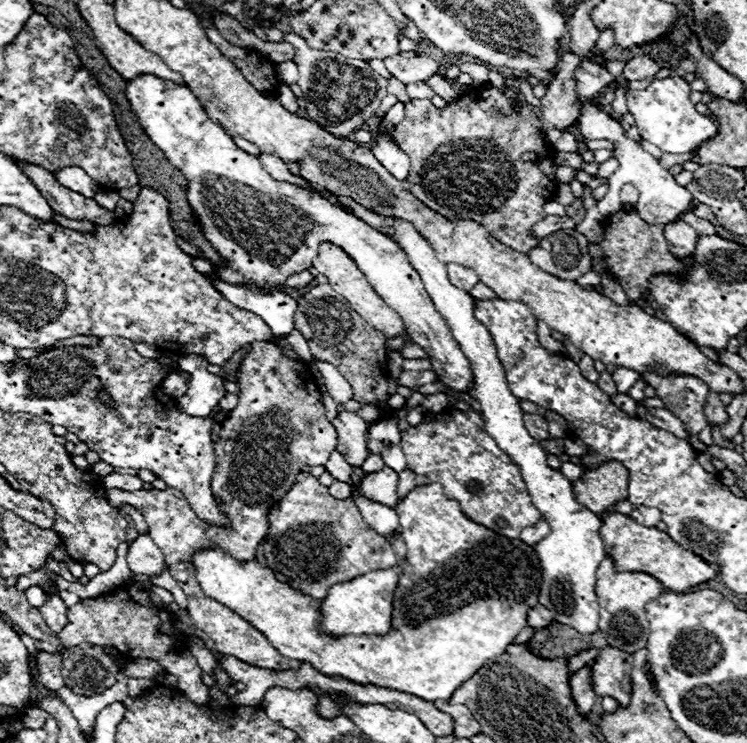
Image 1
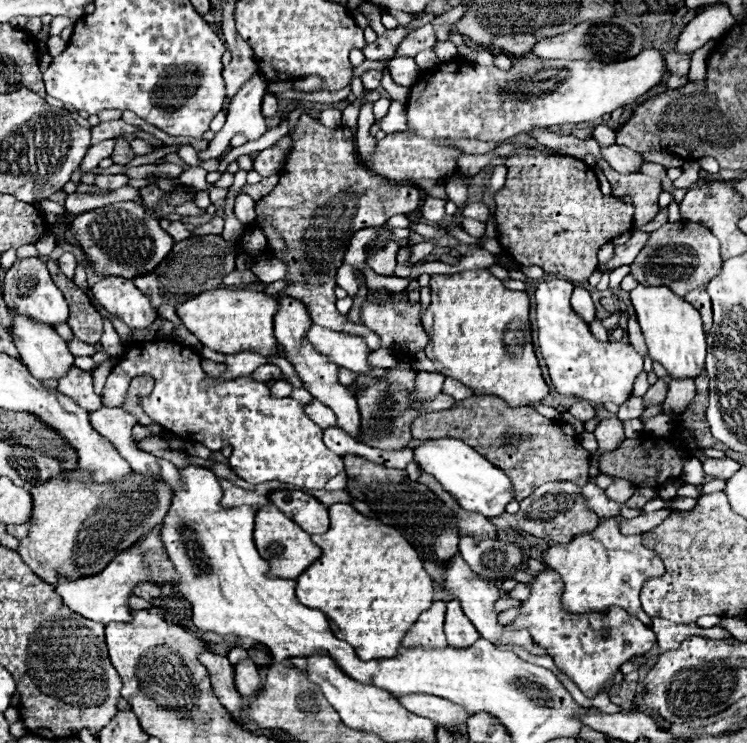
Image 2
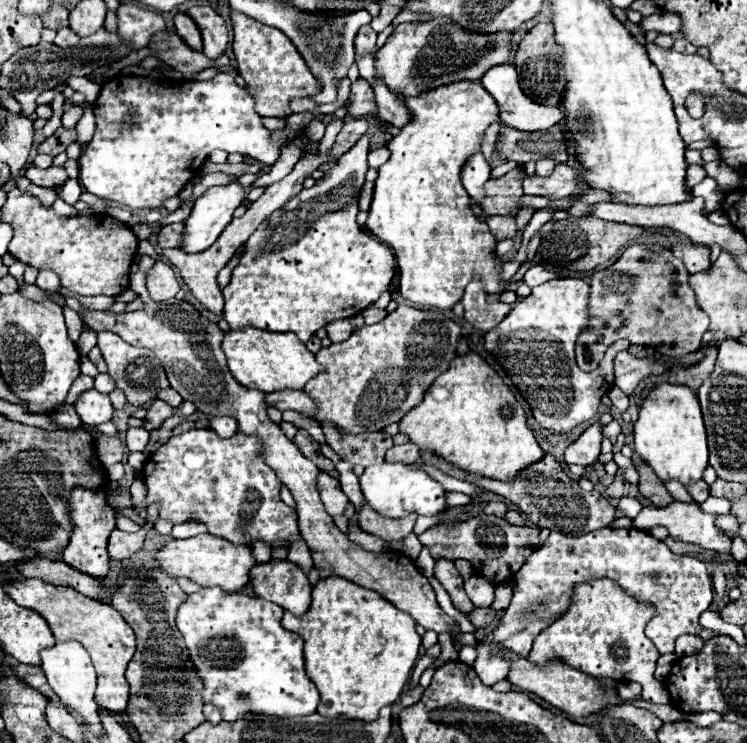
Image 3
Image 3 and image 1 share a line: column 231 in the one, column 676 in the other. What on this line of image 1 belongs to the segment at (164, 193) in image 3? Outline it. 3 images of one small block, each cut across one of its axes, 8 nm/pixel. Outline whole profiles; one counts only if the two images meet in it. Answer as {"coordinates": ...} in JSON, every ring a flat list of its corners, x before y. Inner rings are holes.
{"coordinates":[[668,76,664,80,654,80,646,90,628,90,626,104,628,112,634,116,642,140,652,142,662,152,684,154,696,150,702,142,716,134,716,122,708,116,696,112,696,106,690,102,690,84,680,76]]}

